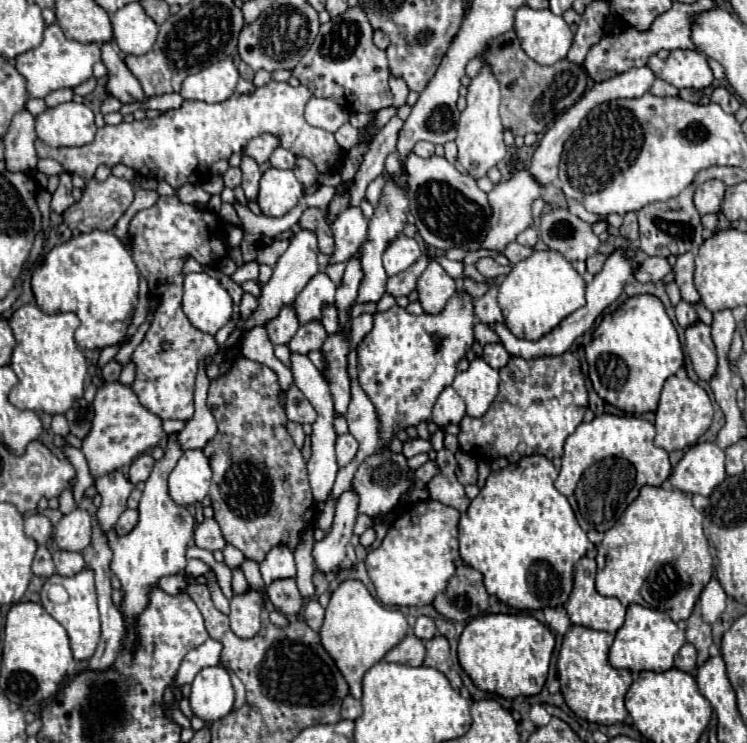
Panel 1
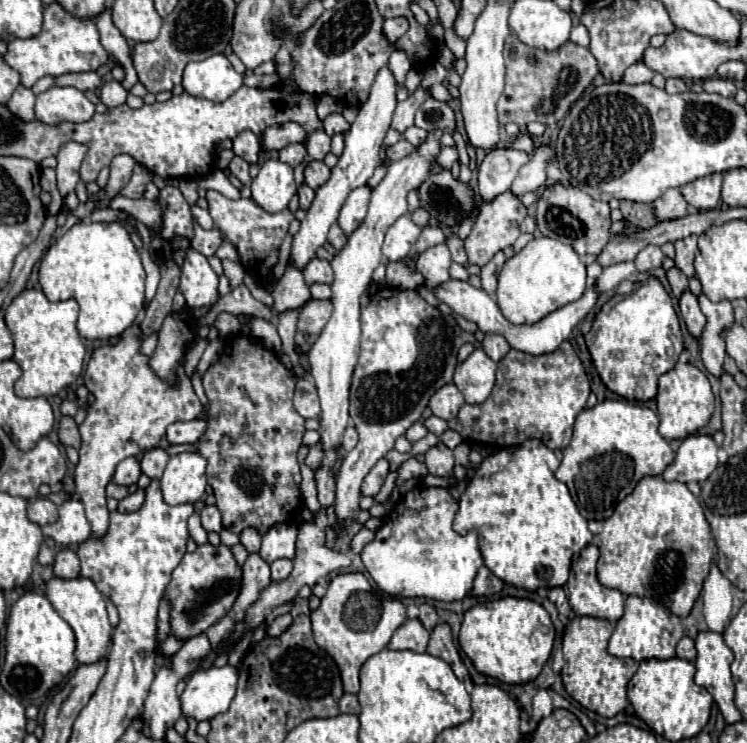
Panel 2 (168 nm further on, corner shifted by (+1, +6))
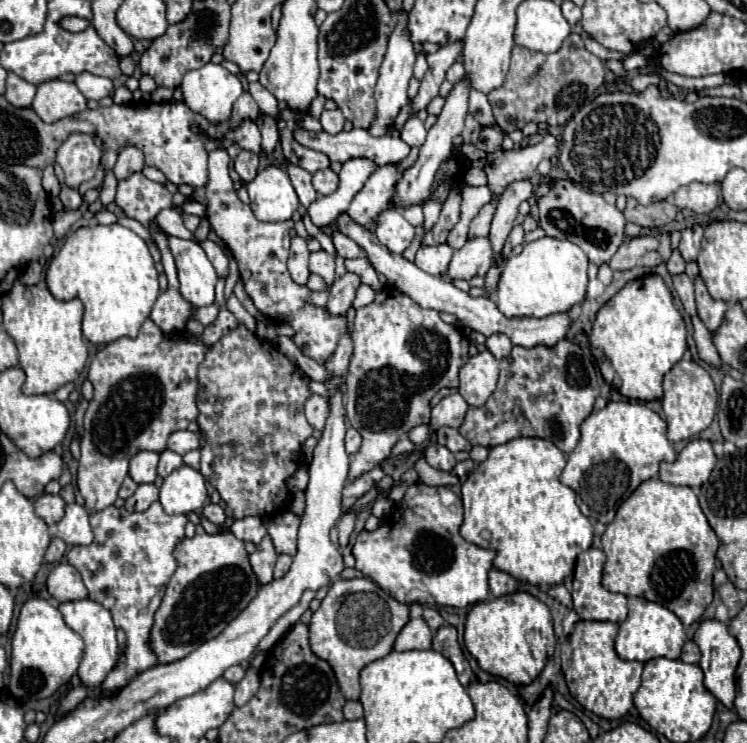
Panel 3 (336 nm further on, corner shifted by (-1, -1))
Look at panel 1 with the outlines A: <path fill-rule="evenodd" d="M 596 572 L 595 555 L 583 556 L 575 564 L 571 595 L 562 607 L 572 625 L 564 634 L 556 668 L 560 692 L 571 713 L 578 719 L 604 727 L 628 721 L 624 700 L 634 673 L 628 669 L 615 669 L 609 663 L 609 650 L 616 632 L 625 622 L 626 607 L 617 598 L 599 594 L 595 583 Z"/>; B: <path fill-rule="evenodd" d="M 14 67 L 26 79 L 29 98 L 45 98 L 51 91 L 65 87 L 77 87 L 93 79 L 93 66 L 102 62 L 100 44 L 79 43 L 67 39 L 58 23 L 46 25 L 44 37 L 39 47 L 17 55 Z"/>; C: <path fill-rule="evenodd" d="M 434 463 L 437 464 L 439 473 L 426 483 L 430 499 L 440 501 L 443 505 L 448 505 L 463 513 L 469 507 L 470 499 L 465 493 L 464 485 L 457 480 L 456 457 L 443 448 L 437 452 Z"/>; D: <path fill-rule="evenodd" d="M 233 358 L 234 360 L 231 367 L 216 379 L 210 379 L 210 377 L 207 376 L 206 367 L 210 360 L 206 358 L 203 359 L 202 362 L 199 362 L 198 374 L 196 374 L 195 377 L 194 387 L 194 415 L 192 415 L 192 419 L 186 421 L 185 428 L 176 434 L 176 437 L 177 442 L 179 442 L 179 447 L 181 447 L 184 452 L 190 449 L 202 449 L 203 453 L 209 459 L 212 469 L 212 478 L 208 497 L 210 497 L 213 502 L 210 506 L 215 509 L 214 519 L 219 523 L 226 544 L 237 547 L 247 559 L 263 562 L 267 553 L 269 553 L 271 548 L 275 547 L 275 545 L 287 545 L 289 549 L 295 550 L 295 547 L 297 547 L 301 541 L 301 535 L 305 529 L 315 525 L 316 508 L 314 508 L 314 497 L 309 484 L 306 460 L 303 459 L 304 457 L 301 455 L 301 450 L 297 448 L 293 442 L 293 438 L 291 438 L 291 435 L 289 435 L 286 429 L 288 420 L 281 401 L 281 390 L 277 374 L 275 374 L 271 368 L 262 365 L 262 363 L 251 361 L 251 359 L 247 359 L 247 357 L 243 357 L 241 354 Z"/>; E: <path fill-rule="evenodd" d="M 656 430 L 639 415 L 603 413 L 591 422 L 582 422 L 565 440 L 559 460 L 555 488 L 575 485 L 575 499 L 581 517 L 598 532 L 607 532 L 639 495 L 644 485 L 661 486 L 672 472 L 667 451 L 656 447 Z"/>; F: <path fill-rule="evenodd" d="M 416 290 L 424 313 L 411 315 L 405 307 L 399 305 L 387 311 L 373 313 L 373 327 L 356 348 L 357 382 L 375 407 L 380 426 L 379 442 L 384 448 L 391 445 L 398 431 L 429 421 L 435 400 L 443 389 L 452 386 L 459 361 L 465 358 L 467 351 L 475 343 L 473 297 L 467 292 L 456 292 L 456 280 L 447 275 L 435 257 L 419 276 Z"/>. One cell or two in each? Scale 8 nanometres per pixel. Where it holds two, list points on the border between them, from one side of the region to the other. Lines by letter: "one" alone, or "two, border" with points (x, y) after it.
A: two, border (572, 624), (580, 624), (597, 630), (606, 630), (614, 634)
B: one
C: one
D: two, border (210, 379), (205, 403), (217, 424), (217, 429), (216, 433), (202, 450)
E: one
F: two, border (456, 292), (438, 313), (425, 312)

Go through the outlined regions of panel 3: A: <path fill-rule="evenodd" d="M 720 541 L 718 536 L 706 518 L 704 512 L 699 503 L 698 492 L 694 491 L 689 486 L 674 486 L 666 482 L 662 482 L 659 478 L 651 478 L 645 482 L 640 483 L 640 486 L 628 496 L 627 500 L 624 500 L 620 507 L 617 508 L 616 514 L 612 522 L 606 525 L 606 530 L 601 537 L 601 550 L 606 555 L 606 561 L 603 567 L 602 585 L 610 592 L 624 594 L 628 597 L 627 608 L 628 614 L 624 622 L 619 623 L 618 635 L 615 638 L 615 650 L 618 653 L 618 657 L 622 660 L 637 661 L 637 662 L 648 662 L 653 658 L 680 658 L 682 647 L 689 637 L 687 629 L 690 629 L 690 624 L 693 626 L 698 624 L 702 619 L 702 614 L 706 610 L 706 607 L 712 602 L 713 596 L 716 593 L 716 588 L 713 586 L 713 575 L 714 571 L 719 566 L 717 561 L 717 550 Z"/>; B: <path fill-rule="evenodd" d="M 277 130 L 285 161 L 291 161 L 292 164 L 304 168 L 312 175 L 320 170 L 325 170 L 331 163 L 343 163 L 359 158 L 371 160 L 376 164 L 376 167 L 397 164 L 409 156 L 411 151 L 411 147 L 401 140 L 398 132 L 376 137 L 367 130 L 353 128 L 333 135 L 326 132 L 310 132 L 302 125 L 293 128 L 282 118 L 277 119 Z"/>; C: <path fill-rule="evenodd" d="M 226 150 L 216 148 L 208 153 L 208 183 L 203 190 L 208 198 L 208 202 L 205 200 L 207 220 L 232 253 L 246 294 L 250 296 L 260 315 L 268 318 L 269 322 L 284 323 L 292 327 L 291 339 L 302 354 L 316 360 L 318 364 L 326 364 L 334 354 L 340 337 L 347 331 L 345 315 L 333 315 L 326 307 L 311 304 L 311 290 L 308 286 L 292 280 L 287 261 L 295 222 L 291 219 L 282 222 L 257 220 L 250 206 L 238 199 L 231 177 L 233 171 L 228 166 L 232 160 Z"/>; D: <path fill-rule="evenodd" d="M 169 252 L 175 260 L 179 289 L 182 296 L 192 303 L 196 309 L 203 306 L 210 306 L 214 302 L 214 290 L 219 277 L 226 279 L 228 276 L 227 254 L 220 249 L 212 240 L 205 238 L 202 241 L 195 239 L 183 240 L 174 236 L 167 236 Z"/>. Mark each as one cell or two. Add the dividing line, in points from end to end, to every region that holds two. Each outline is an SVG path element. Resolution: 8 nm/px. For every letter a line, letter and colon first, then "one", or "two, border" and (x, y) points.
A: two, border (628, 597), (642, 596), (665, 605), (686, 629)
B: two, border (294, 128), (292, 134), (298, 142), (321, 151), (331, 162)
C: one
D: two, border (199, 241), (199, 245), (219, 276)

